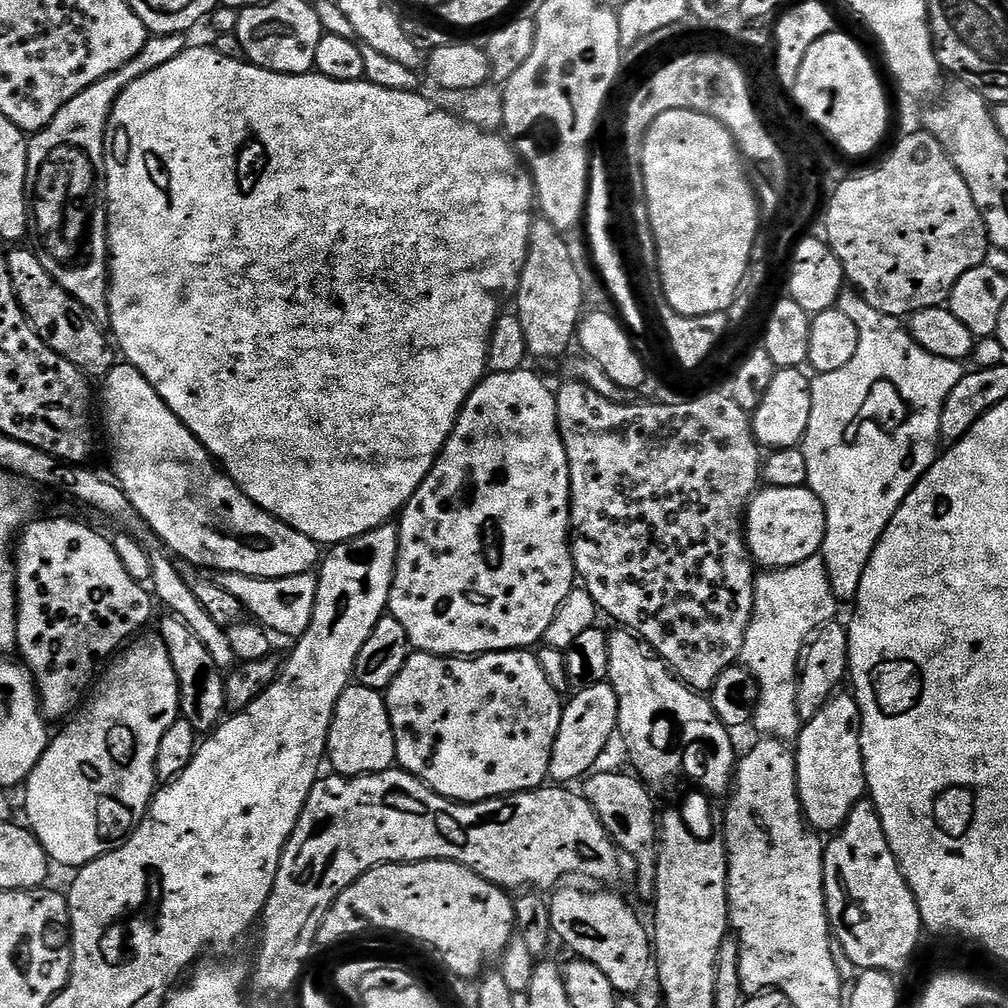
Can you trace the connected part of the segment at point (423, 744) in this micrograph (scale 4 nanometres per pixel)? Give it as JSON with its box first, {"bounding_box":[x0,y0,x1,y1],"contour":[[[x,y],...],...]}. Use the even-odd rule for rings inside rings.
{"bounding_box":[383,648,564,804],"contour":[[[515,648],[505,652],[487,652],[481,656],[435,656],[429,652],[413,651],[402,670],[398,670],[398,678],[390,682],[383,697],[390,714],[390,726],[394,730],[396,764],[411,776],[419,778],[427,788],[434,790],[439,796],[445,796],[447,800],[457,800],[459,804],[477,804],[499,796],[513,796],[516,792],[530,792],[533,788],[541,787],[549,779],[548,771],[554,742],[558,738],[558,726],[562,722],[564,704],[561,693],[556,692],[554,686],[550,686],[535,651]]]}

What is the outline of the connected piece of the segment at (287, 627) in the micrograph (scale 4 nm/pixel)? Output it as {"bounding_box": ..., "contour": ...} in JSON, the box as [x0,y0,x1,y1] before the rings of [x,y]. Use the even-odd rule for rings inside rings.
{"bounding_box":[218,572,318,638],"contour":[[[233,572],[219,573],[218,583],[222,590],[234,594],[242,602],[245,613],[253,621],[259,622],[269,633],[281,632],[284,636],[299,638],[314,614],[314,598],[318,594],[318,579],[312,572],[294,574],[290,578],[254,578]]]}

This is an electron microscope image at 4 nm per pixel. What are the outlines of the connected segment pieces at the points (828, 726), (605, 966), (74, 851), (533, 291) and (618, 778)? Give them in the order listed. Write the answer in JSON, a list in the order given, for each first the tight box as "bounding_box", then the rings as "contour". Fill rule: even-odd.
[{"bounding_box":[794,694,865,834],"contour":[[[837,694],[801,727],[794,744],[796,785],[804,818],[817,833],[835,834],[850,810],[865,799],[864,759],[860,749],[860,707],[855,695]]]},{"bounding_box":[548,886,654,994],"contour":[[[560,886],[548,900],[550,922],[557,941],[560,940],[572,951],[573,957],[594,962],[602,974],[610,978],[617,993],[636,994],[654,972],[652,938],[640,916],[612,890],[583,892],[580,888]]]},{"bounding_box":[23,634,180,870],"contour":[[[152,634],[152,636],[144,635],[137,635],[107,665],[109,668],[105,670],[104,677],[101,680],[99,677],[95,681],[94,687],[91,689],[90,695],[87,697],[83,707],[63,725],[65,728],[57,736],[55,733],[49,739],[48,748],[42,754],[38,766],[34,766],[34,770],[28,775],[28,779],[23,785],[24,812],[28,815],[28,820],[26,819],[27,827],[36,835],[38,842],[44,847],[44,853],[48,855],[49,861],[53,865],[65,864],[66,867],[72,868],[71,870],[79,870],[84,865],[94,862],[100,856],[104,856],[108,852],[113,852],[117,844],[127,840],[136,831],[136,827],[143,822],[144,816],[148,813],[149,806],[152,805],[152,797],[158,791],[158,781],[156,778],[158,746],[162,742],[162,734],[166,734],[166,730],[170,730],[170,726],[174,726],[174,722],[180,716],[180,687],[178,686],[178,678],[174,674],[174,666],[170,662],[170,654],[166,650],[166,642],[162,642],[162,638],[158,634]]]},{"bounding_box":[514,219,586,361],"contour":[[[533,219],[526,266],[520,275],[520,285],[514,293],[514,311],[522,322],[528,355],[533,361],[559,361],[569,351],[567,348],[571,344],[573,347],[580,321],[586,312],[584,280],[580,277],[580,268],[564,240],[567,240],[565,233],[554,230],[548,220]]]},{"bounding_box":[582,770,658,897],"contour":[[[596,770],[583,781],[582,795],[596,811],[596,817],[625,857],[636,863],[640,892],[651,897],[656,887],[656,849],[658,847],[658,811],[652,805],[649,785],[635,774]]]}]

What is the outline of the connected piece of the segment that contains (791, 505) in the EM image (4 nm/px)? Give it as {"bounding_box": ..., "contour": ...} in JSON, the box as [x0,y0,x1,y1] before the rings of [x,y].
{"bounding_box":[746,487,826,569],"contour":[[[761,487],[748,504],[746,535],[753,561],[761,569],[789,568],[817,555],[824,544],[826,514],[811,488]]]}

